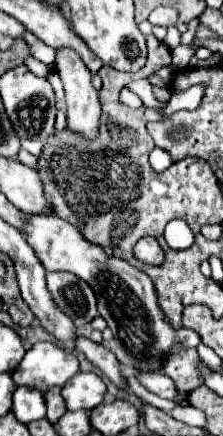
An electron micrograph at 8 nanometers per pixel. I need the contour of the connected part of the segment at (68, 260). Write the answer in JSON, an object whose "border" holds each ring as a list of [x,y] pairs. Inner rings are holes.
{"border":[[[44,213],[26,215],[22,231],[46,271],[68,271],[92,285],[92,291],[96,293],[98,301],[98,315],[108,323],[114,333],[114,355],[122,365],[138,371],[158,371],[164,351],[170,345],[200,345],[200,335],[197,332],[188,328],[174,331],[170,327],[158,307],[156,291],[148,275],[144,275],[140,269],[128,265],[122,259],[108,257],[100,245],[86,241],[68,221]]]}

